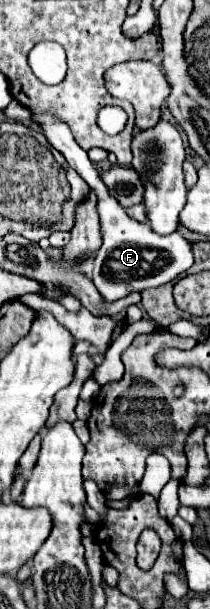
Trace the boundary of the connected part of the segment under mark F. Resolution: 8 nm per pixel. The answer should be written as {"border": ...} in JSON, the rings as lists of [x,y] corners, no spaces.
{"border":[[[40,115],[40,119],[32,119],[32,121],[44,129],[48,143],[52,143],[52,147],[56,147],[66,157],[68,165],[74,171],[78,171],[78,175],[82,175],[82,179],[88,183],[88,187],[98,197],[96,209],[100,215],[102,247],[98,249],[96,259],[94,259],[92,281],[106,303],[118,301],[132,291],[144,291],[144,289],[152,289],[152,287],[170,283],[172,279],[176,279],[180,273],[184,273],[194,263],[190,243],[180,233],[174,231],[170,235],[158,235],[150,229],[148,223],[140,223],[126,215],[126,209],[110,195],[110,191],[104,185],[94,163],[88,159],[88,153],[74,141],[66,123],[60,123],[52,115]]]}

